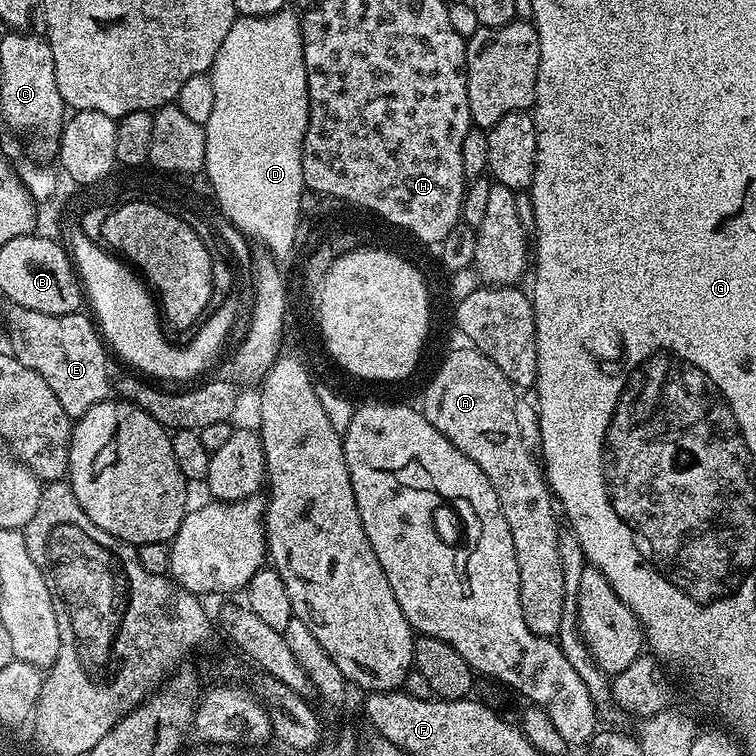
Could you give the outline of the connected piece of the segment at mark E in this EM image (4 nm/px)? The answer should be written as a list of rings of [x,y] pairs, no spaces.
[[[17,304],[7,310],[4,324],[8,327],[7,347],[11,355],[16,356],[22,366],[30,366],[30,370],[42,374],[68,416],[78,418],[86,414],[90,406],[109,399],[114,388],[113,377],[108,377],[110,352],[91,315],[83,311],[65,316],[38,314],[38,310],[26,310]]]

